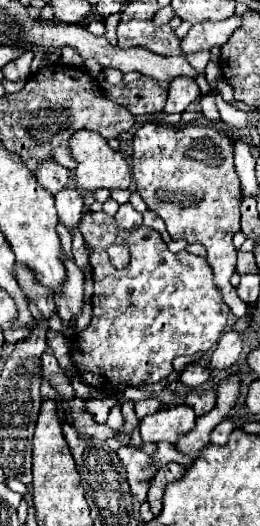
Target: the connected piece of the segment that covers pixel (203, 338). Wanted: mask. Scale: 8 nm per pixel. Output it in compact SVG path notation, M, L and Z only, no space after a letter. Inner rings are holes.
M88 212L84 218L82 218L82 224L78 226L82 236L84 236L84 242L94 250L92 256L90 256L90 264L92 264L92 272L94 272L94 296L92 296L92 320L90 324L76 336L72 336L70 340L70 354L72 354L72 362L74 362L74 368L76 372L80 374L80 378L94 390L98 392L108 392L108 394L118 394L118 392L124 392L126 388L140 388L144 384L156 384L160 382L162 378L166 378L170 372L172 372L172 362L176 356L190 356L190 354L196 354L196 352L208 352L216 342L218 338L222 336L224 332L224 326L226 326L226 320L228 320L228 306L224 304L222 296L220 296L220 290L214 286L214 280L212 280L212 268L208 268L208 262L200 256L194 256L186 250L182 252L176 252L172 254L166 246L166 242L160 238L158 232L154 232L152 228L148 226L140 226L140 228L134 228L134 230L122 230L116 226L116 220L112 216L108 216L106 212ZM112 244L126 244L130 248L130 254L132 254L132 260L128 264L128 268L124 270L118 270L112 266L110 262L110 256L106 254L106 248L112 246Z

